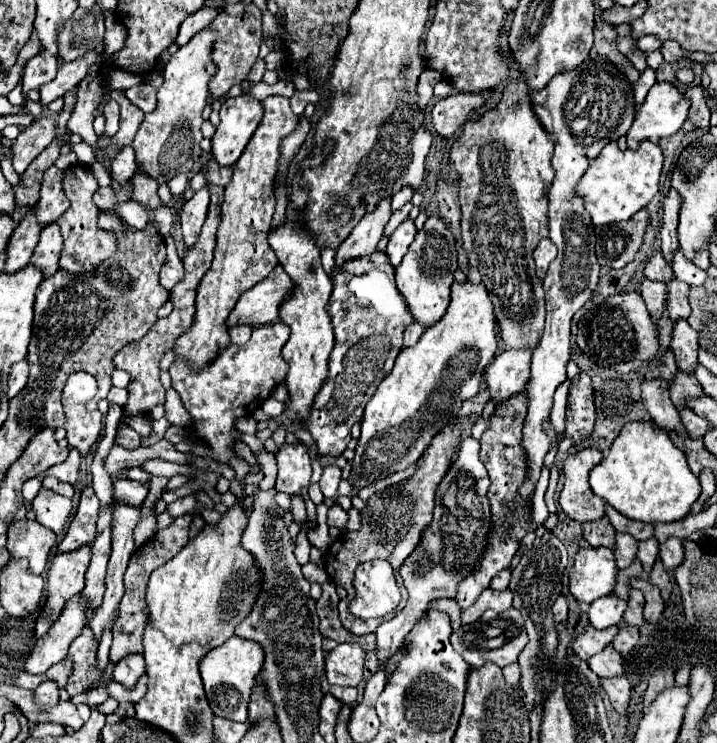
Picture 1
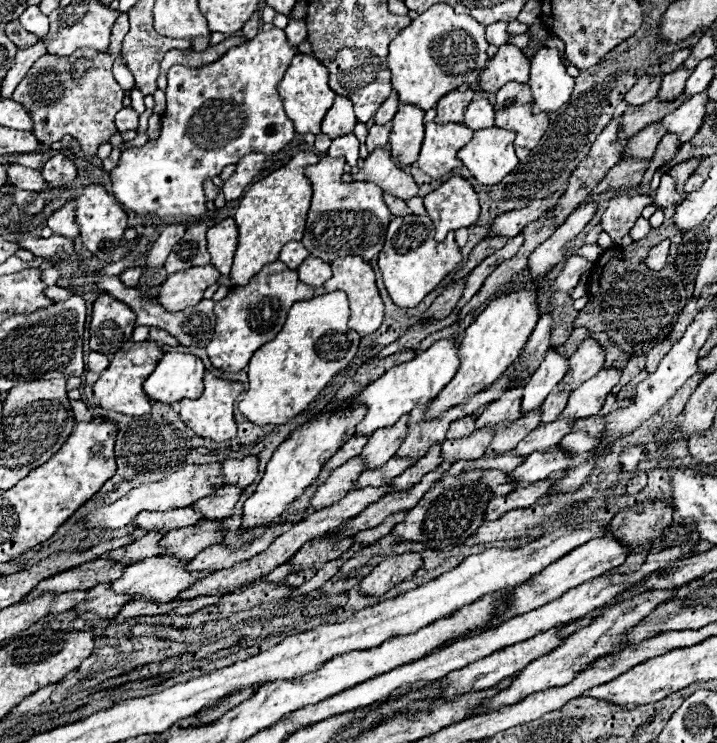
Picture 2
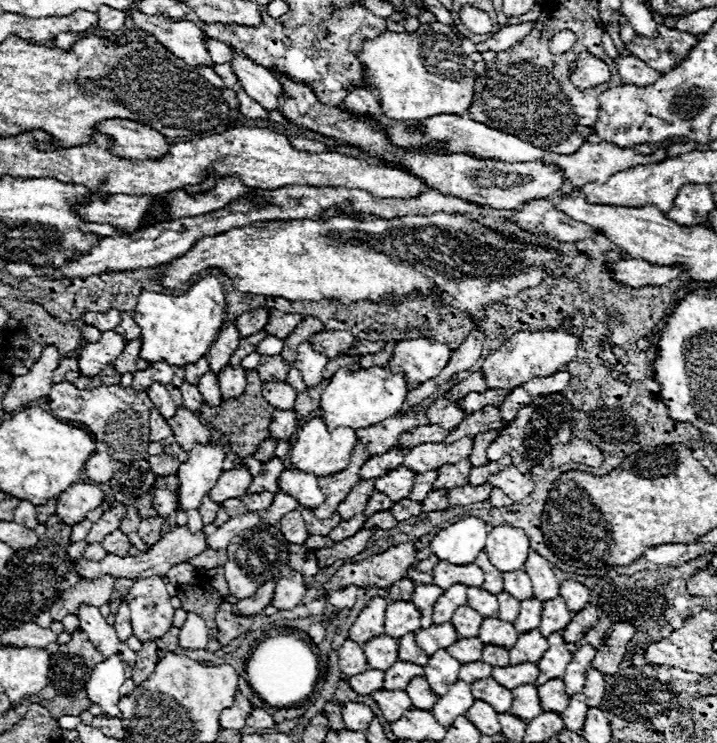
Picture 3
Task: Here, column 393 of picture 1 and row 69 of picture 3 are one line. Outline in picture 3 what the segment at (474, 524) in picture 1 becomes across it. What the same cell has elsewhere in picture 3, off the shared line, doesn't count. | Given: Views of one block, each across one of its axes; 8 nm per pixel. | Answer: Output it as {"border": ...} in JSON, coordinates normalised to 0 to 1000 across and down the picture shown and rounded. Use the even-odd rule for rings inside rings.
{"border":[[[887,75],[879,78],[859,78],[859,89],[862,97],[868,102],[870,113],[890,113],[890,116],[907,116],[912,113],[923,100],[915,97],[912,92],[907,92],[901,83],[895,83]]]}

